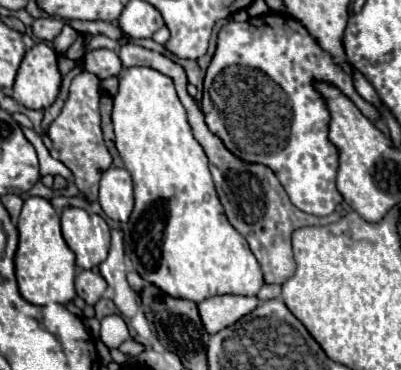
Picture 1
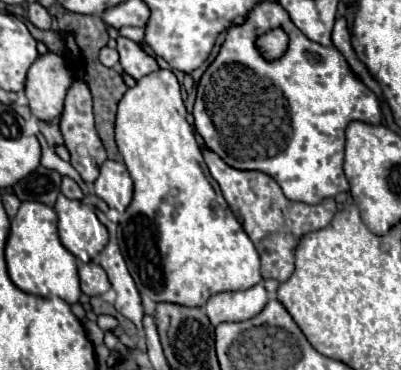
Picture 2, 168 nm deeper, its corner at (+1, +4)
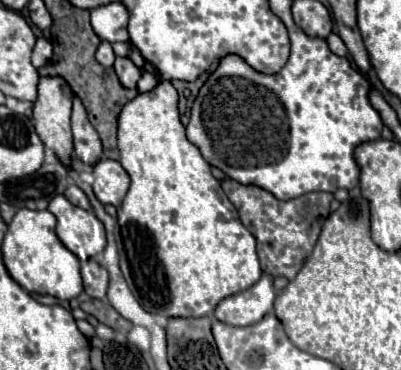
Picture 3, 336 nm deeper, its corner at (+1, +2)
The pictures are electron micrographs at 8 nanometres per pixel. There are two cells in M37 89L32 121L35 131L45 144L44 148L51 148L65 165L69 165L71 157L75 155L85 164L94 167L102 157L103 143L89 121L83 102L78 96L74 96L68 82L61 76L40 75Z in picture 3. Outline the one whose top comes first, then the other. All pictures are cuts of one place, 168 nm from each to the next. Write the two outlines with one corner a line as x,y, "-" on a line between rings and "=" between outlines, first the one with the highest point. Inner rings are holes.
40,75
37,89
38,95
34,100
32,114
35,131
45,144
44,148
51,148
62,163
69,165
70,159
74,155
72,128
70,126
74,92
61,76
50,75
=
78,96
73,97
70,126
72,128
74,155
85,164
94,167
102,157
103,143
91,125
87,109

